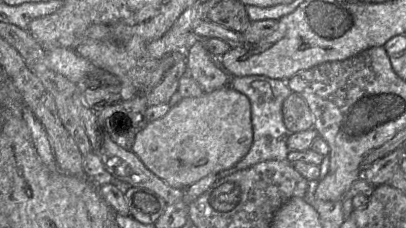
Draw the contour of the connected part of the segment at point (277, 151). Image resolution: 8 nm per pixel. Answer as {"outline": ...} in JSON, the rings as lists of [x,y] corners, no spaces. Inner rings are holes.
{"outline":[[[264,75],[230,77],[230,86],[246,95],[251,102],[251,120],[253,127],[253,143],[248,153],[233,167],[220,173],[220,178],[247,169],[267,160],[286,160],[289,149],[287,140],[292,134],[283,121],[282,105],[293,92],[287,80],[271,79]]]}

